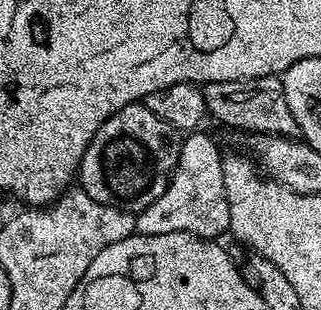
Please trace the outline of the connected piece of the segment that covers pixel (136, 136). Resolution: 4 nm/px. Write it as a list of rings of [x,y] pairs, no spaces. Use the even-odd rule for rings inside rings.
[[[144,102],[119,109],[119,113],[103,121],[83,153],[79,168],[80,190],[85,191],[87,197],[95,197],[95,201],[120,211],[136,213],[147,209],[147,205],[163,197],[169,180],[173,178],[182,138],[182,132],[155,117]]]

